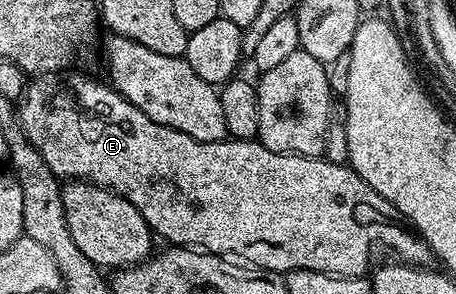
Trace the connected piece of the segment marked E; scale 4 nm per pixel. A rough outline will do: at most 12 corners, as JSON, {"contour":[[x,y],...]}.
{"contour":[[84,74],[29,81],[57,178],[168,244],[365,277],[407,225],[359,222],[351,165],[199,142]]}

